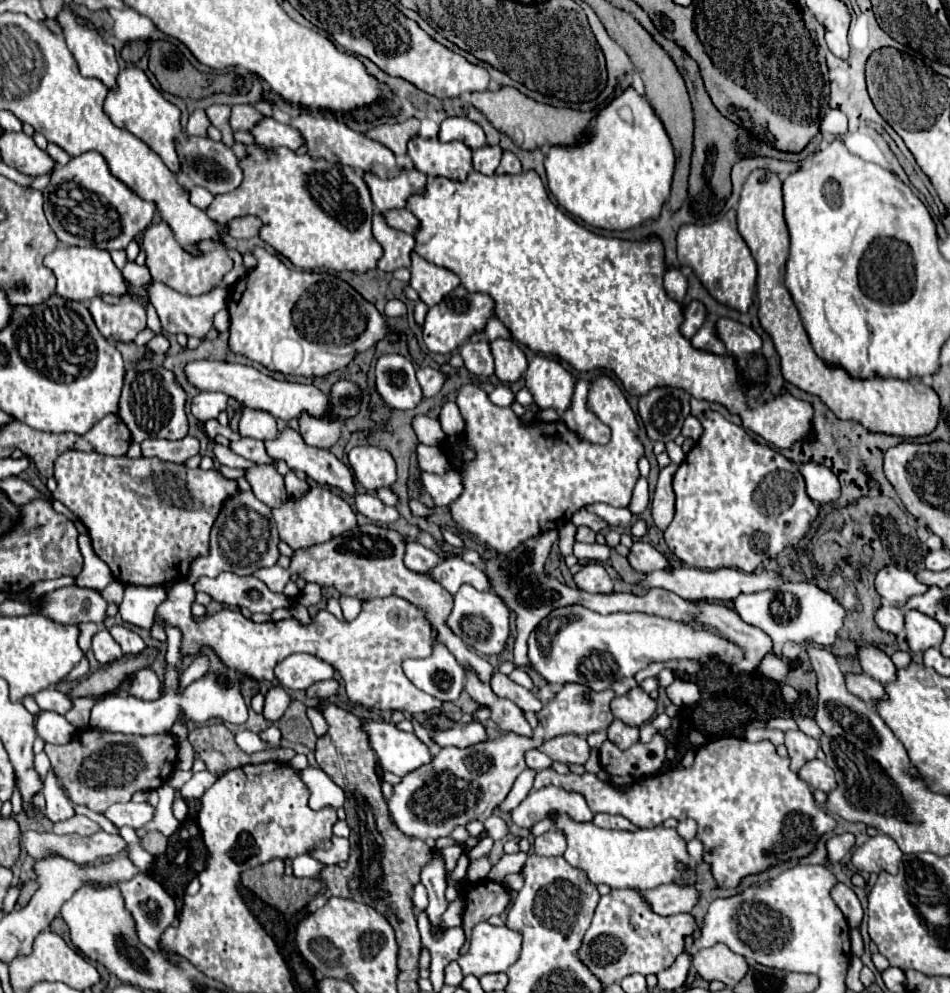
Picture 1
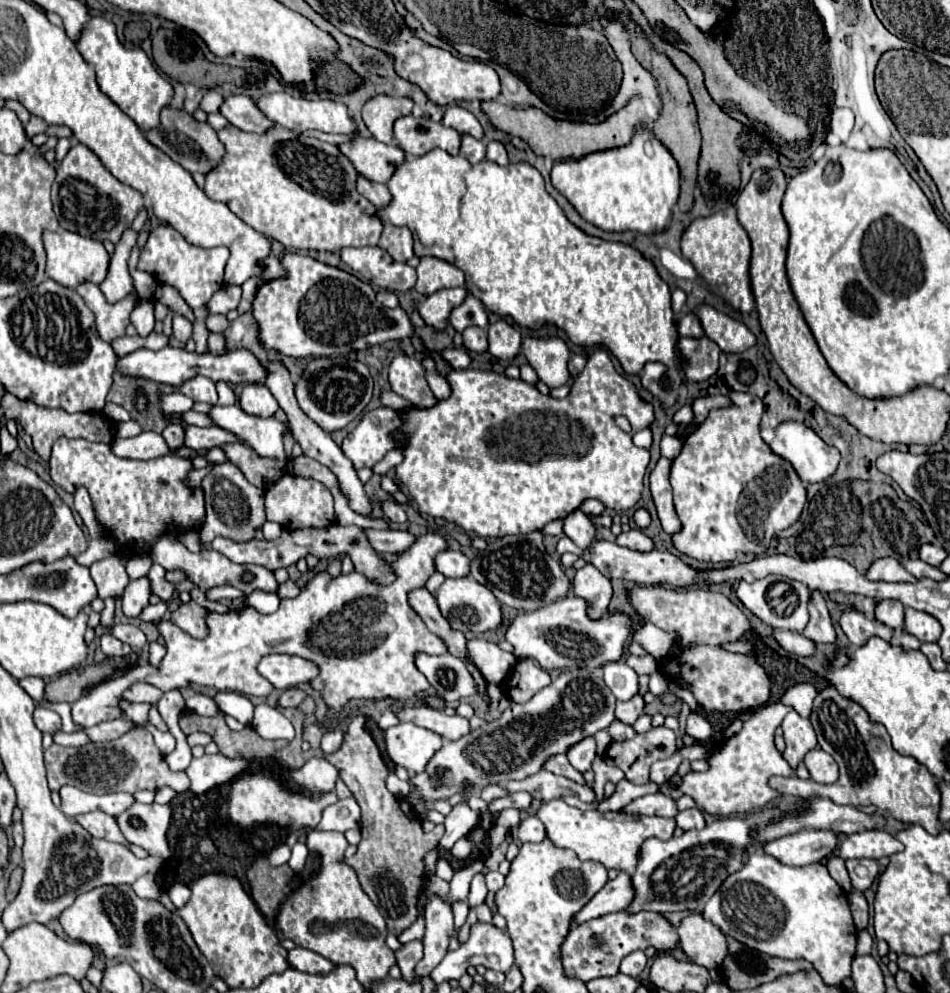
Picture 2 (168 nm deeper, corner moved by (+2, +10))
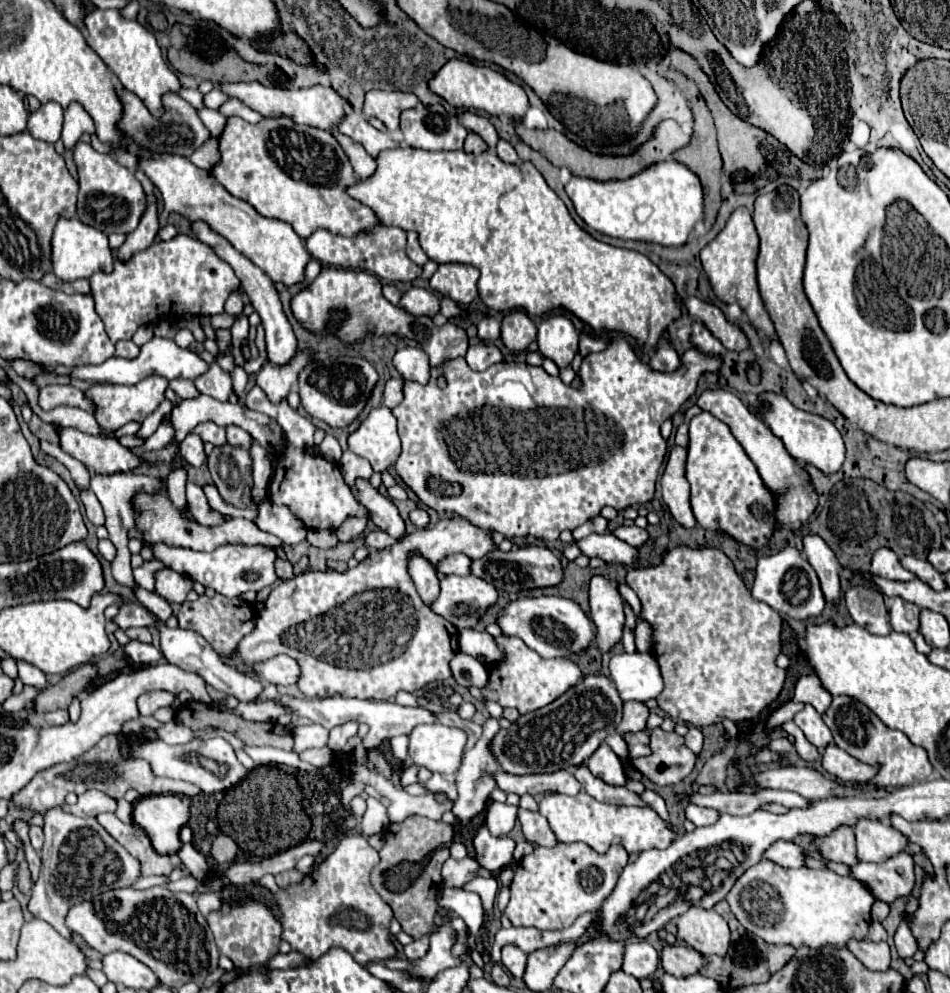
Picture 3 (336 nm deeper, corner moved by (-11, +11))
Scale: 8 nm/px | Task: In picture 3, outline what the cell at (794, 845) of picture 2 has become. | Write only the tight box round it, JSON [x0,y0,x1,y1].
[764,841,806,869]

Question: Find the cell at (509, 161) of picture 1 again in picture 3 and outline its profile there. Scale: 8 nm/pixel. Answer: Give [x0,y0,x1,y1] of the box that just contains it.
[496,139,520,163]

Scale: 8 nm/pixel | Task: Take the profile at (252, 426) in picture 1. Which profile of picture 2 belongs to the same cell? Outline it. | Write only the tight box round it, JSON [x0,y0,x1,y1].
[239,384,279,418]

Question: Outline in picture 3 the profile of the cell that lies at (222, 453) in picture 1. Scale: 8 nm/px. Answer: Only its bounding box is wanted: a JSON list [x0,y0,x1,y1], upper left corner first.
[86,375,168,429]

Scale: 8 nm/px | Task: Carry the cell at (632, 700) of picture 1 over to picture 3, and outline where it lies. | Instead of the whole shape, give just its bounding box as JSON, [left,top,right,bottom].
[618,701,650,733]

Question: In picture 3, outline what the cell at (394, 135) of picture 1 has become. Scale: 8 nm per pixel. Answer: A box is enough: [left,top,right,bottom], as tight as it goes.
[364,91,418,131]

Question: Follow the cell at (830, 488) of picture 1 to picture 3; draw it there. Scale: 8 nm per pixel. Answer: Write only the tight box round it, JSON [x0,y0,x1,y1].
[756,393,844,475]

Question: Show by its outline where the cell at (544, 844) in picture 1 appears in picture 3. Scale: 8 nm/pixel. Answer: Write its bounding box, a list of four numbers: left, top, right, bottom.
[518,809,558,847]

